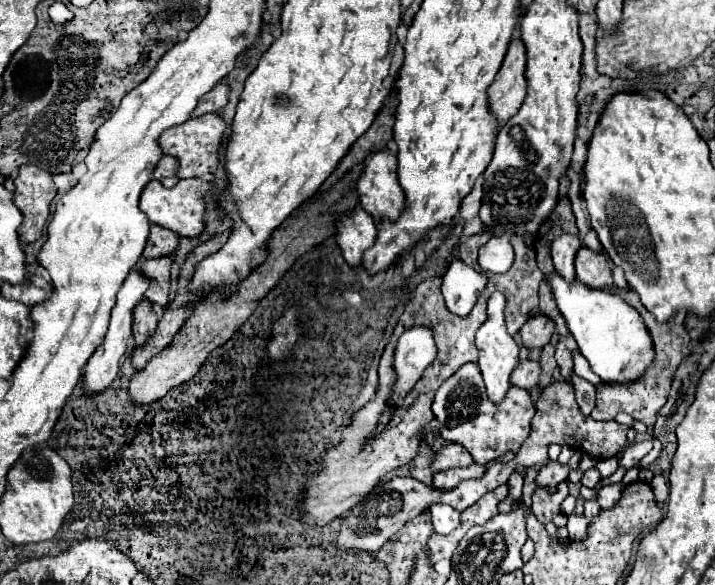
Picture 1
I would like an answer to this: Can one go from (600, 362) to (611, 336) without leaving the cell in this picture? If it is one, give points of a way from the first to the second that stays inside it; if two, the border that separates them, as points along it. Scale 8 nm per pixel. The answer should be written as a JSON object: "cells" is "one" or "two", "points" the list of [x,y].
{"cells":"one","points":[[603,349]]}

